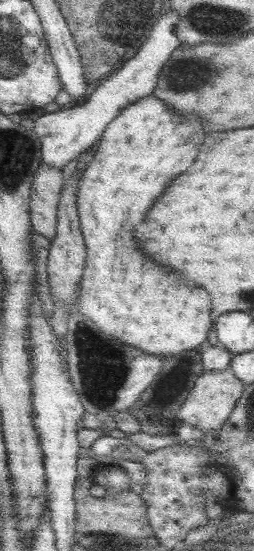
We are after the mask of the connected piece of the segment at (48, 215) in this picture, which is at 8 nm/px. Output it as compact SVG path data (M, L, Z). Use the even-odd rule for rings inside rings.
M40 164L30 190L30 228L48 242L56 236L58 202L62 192L62 172Z

